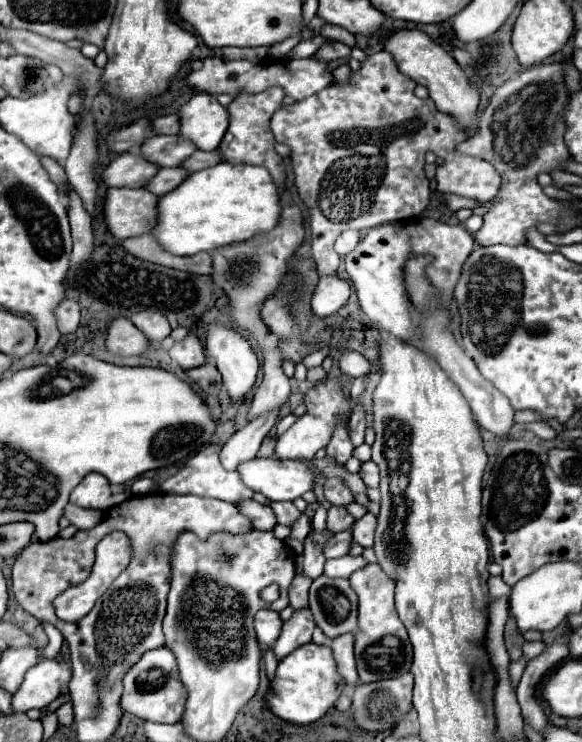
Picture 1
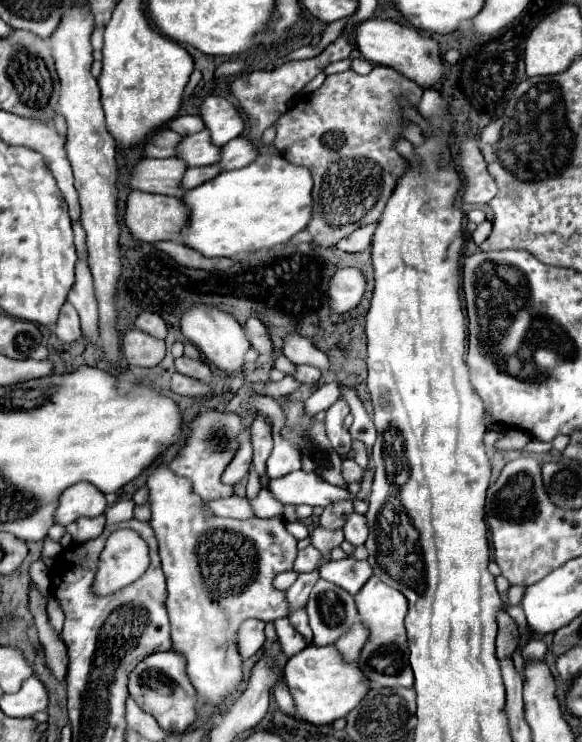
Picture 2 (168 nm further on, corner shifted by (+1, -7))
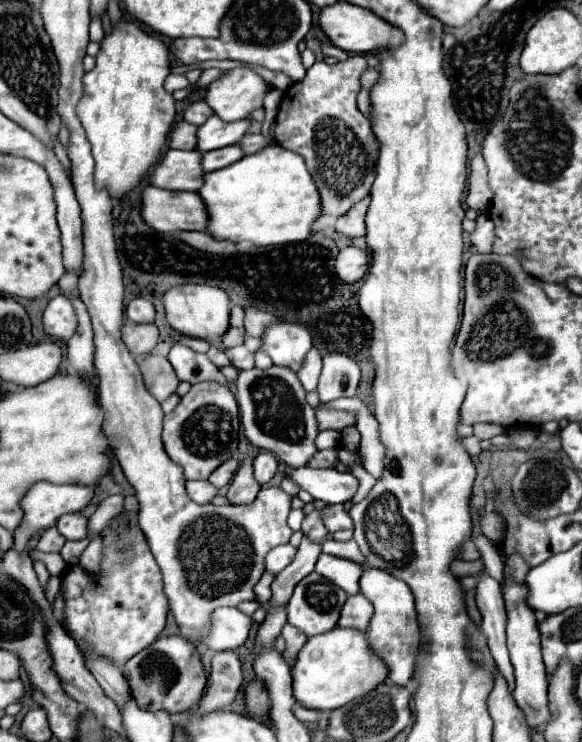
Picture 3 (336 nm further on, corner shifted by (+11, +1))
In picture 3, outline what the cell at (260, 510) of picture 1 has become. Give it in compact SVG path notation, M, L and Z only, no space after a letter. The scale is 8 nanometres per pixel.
M186 480L186 492L196 504L208 504L216 496L216 488L206 480Z

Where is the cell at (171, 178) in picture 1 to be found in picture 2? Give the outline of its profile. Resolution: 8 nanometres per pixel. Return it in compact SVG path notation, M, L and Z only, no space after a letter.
M200 166L200 168L188 168L182 176L182 188L184 190L192 190L204 182L208 182L210 178L214 178L216 174L220 174L220 168L214 166Z

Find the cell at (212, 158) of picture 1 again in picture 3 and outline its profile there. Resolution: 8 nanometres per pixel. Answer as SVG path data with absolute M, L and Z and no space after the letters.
M246 134L238 144L244 148L244 152L254 154L254 152L260 152L262 148L266 148L272 142L274 142L274 138L266 138L262 134Z

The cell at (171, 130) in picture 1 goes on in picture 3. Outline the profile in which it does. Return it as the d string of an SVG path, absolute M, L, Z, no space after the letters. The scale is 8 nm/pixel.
M200 100L200 102L194 102L192 106L186 108L186 112L184 112L184 120L190 122L190 124L200 126L200 124L204 124L204 120L208 120L212 114L214 114L212 108L208 108L208 104L206 104L204 100Z

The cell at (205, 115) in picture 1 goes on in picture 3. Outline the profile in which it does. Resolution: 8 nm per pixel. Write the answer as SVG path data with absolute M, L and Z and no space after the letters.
M232 68L208 86L206 102L210 104L214 114L220 116L224 122L234 122L234 120L248 118L254 110L262 108L262 100L268 94L268 90L270 90L270 84L260 74L256 74L254 70L250 70L250 68Z

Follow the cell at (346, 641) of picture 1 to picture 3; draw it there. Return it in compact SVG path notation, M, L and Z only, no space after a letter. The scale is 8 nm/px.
M364 594L348 596L348 600L346 600L344 608L342 608L338 626L342 626L342 628L356 628L360 632L366 632L368 622L372 618L372 612L374 612L372 602L368 602Z

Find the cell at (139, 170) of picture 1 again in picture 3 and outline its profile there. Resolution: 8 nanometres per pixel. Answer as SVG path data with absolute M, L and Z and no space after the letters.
M168 150L162 164L156 166L150 182L168 190L200 190L206 174L200 160L202 152L196 150Z

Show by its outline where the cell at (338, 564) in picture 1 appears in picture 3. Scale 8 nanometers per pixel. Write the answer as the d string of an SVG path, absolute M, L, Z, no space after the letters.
M322 554L316 562L316 572L336 586L340 586L346 594L358 594L358 580L362 576L362 566L344 558L334 558L330 554Z

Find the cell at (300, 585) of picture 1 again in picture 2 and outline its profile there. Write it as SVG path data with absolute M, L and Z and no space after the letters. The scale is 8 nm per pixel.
M298 608L294 610L290 616L288 616L290 624L306 638L306 640L312 640L312 630L308 626L308 616L306 616L306 608Z

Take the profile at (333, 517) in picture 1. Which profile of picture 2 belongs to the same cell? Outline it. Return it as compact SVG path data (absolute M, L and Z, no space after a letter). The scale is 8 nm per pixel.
M318 526L314 532L312 532L312 544L324 554L324 562L328 562L328 552L336 546L340 546L344 540L344 532L342 530L326 530L322 526Z

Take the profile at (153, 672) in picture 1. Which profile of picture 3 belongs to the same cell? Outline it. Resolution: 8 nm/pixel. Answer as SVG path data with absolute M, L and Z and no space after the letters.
M160 636L124 664L124 676L128 678L132 696L136 696L140 708L166 710L170 714L196 708L208 682L200 650L182 636Z

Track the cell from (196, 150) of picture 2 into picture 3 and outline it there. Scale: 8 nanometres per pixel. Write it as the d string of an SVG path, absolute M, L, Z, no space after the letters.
M210 116L206 124L198 128L198 150L218 150L230 144L240 142L240 136L244 136L250 128L250 120L238 120L238 122L224 122L218 116Z

